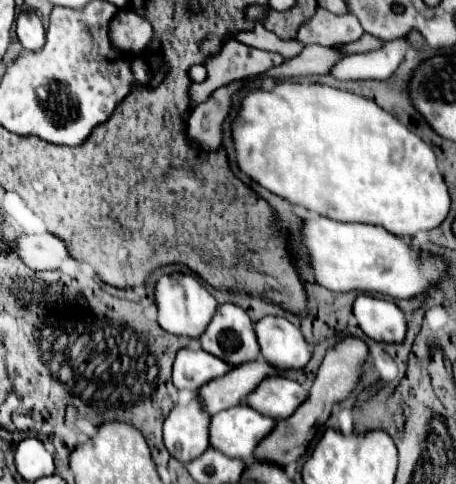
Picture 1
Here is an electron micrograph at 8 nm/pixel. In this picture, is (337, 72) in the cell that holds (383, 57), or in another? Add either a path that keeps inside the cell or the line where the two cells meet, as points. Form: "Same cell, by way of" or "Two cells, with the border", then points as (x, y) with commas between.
Same cell, by way of (360, 67)

